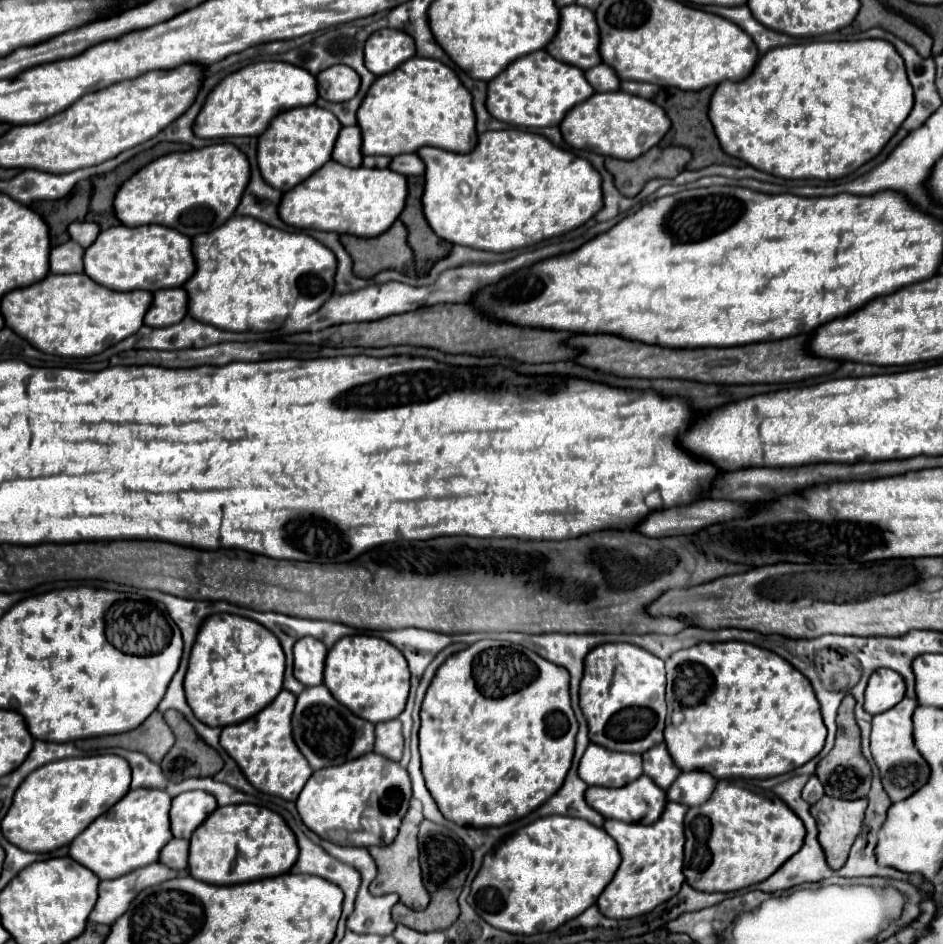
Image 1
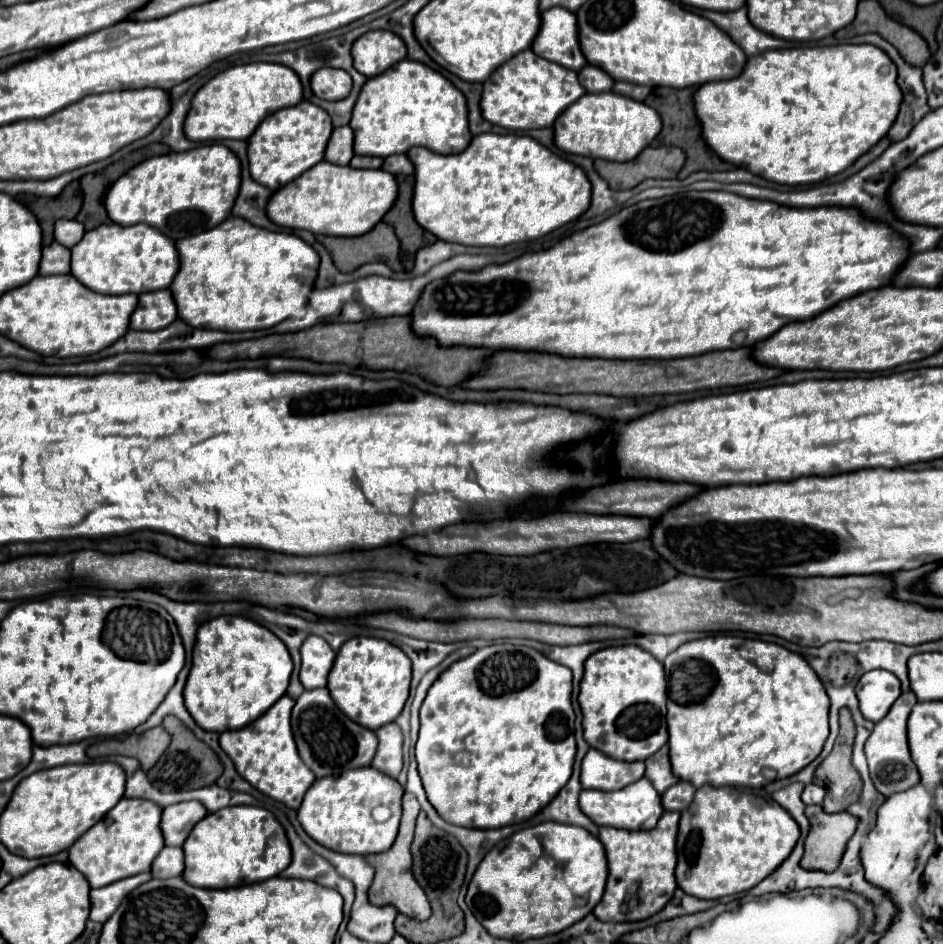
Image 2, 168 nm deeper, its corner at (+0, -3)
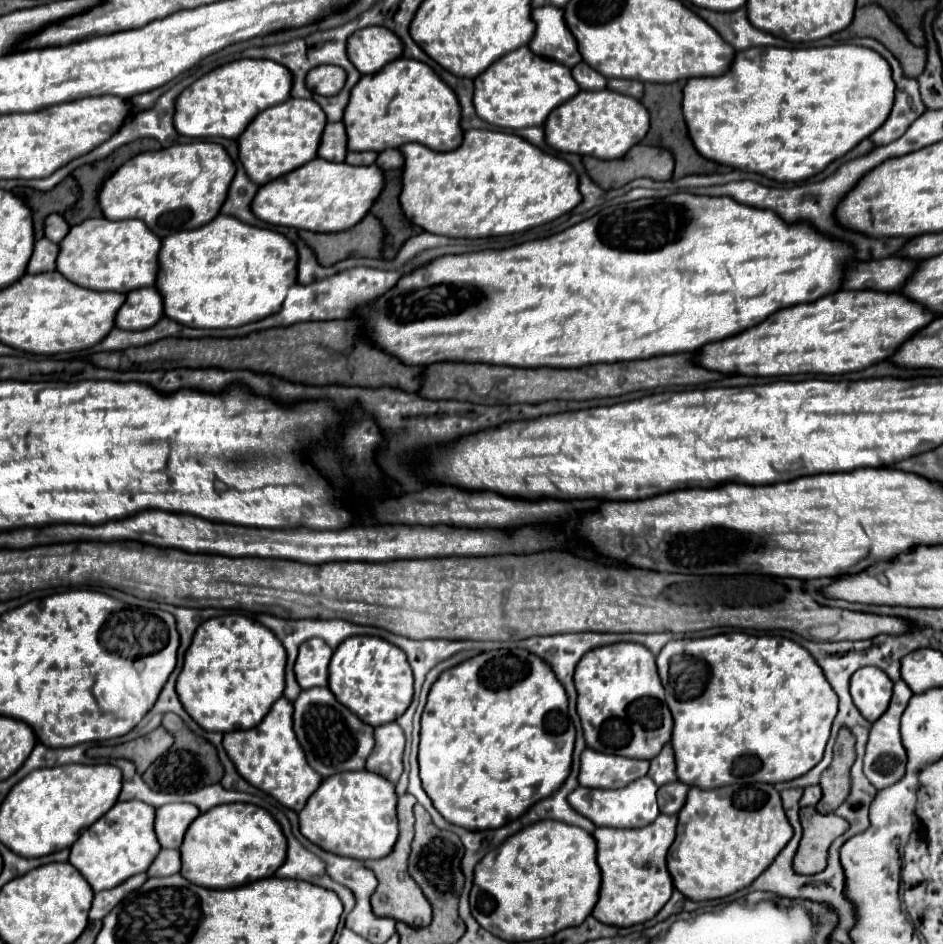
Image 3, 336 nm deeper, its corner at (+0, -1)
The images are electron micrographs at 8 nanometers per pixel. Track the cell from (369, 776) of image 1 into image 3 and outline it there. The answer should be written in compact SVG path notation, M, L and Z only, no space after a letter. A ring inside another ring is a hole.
M360 770L340 772L322 780L320 788L310 796L300 812L300 832L312 844L346 858L378 860L392 852L398 840L394 784L384 776Z

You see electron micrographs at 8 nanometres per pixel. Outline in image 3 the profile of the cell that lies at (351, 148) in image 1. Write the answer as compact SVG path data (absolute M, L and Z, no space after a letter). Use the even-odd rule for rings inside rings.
M342 122L328 124L324 128L324 134L322 134L322 140L320 140L318 156L324 158L324 160L330 160L330 162L344 162L346 152L348 152L348 148L346 148L344 124Z

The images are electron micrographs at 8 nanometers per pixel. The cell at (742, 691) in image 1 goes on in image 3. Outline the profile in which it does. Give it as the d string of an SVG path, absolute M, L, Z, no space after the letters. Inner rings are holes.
M728 632L728 634L718 634L710 638L682 638L682 640L672 640L664 646L664 650L656 656L658 664L658 674L662 680L662 686L666 688L666 704L670 712L674 714L674 732L672 732L672 746L676 752L676 774L678 780L682 780L688 786L700 786L700 788L718 788L726 784L748 784L748 782L784 782L784 780L794 780L804 776L808 770L812 770L824 754L826 740L830 736L830 726L832 720L838 712L838 696L830 688L828 680L824 678L824 672L816 664L816 660L794 640L780 638L780 636L750 636L742 632ZM742 758L756 758L758 768L746 768L740 770L736 768Z

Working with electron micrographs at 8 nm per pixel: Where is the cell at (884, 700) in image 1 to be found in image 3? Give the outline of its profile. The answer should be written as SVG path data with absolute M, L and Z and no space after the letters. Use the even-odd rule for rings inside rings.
M866 666L852 674L852 700L868 722L876 722L886 712L890 696L892 680L884 670Z

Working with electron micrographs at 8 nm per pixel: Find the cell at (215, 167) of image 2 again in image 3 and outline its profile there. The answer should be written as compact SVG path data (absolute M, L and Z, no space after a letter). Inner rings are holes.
M190 142L190 144L176 144L156 152L142 152L128 162L124 162L104 184L100 190L100 208L108 220L126 220L138 218L146 222L146 226L160 238L168 236L176 230L192 230L208 224L226 200L228 186L234 178L234 164L228 152L214 142Z

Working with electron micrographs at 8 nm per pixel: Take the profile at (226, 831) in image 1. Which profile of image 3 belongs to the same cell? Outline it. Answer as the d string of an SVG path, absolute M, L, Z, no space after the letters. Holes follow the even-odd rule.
M224 804L200 814L192 822L180 854L180 874L188 878L188 882L208 888L236 888L274 876L286 858L286 838L280 824L264 808L254 804Z

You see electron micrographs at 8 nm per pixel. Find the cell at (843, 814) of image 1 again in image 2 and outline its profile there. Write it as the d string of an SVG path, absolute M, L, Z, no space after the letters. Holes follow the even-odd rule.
M808 806L806 816L812 828L806 838L802 866L822 872L836 870L848 840L856 832L856 816L852 816L850 812L826 814L822 806Z

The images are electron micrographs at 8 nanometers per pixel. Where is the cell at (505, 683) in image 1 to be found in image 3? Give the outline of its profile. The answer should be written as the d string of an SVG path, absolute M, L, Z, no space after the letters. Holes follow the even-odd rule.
M492 650L492 652L482 652L446 672L440 674L440 678L432 684L432 690L428 694L428 702L422 714L422 732L420 732L420 778L424 792L432 798L436 810L452 824L470 828L470 830L490 830L496 826L504 826L510 820L516 820L522 816L530 806L536 802L548 798L552 792L556 792L562 782L570 774L570 762L572 762L572 750L574 750L574 724L568 716L568 696L556 676L552 674L552 668L542 662L538 656L526 652L526 650Z

